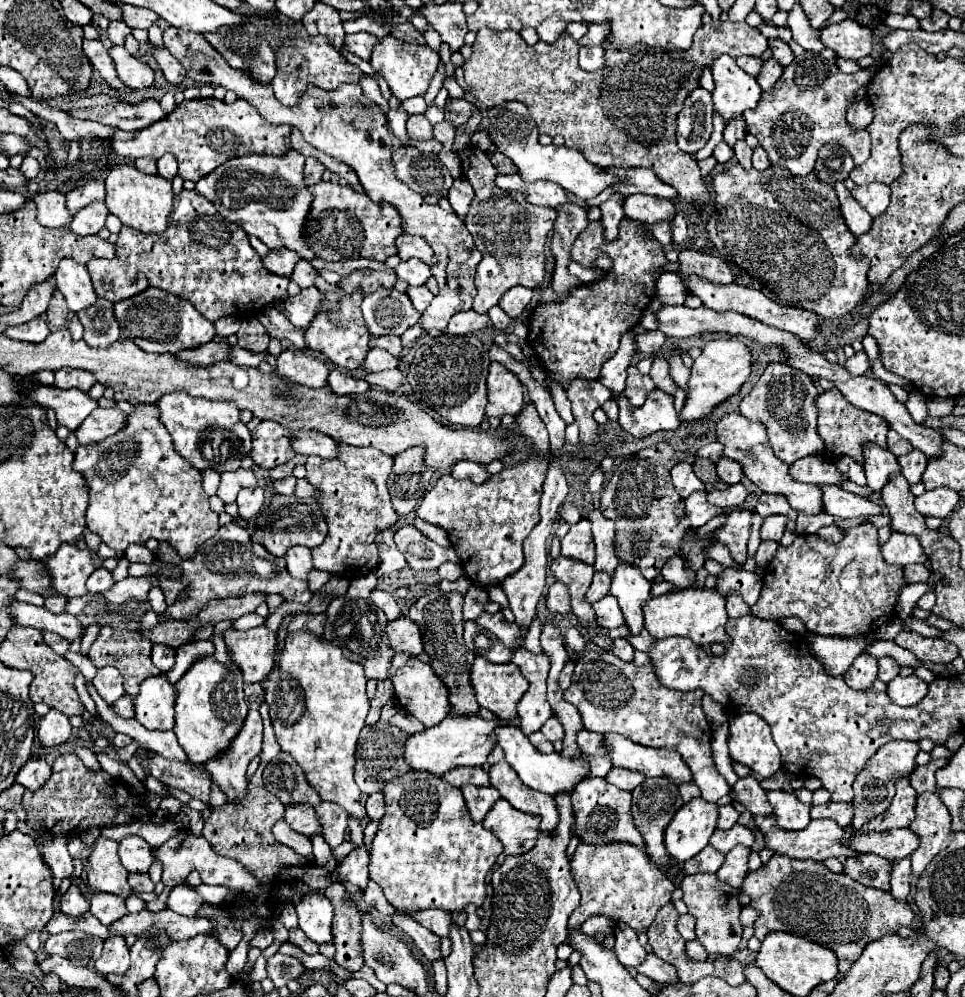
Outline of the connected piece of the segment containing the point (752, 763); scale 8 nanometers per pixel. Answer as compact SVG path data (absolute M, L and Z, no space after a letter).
M745 713L731 719L727 745L733 761L751 767L753 773L763 779L781 769L779 749L771 739L769 725L755 713Z

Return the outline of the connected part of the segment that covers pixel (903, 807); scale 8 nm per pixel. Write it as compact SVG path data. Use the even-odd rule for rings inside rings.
M901 779L897 783L897 793L889 805L889 809L885 813L881 813L879 817L871 819L867 825L863 825L859 829L859 833L883 833L895 827L909 827L911 821L915 819L915 789L909 785L909 779Z

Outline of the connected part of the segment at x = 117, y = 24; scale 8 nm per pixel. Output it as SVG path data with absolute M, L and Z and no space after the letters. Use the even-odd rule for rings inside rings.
M111 21L107 33L109 33L109 39L113 45L123 45L125 37L131 33L131 27L127 27L123 21Z

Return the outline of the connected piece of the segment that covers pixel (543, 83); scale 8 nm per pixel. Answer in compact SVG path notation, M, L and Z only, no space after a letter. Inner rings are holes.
M721 21L719 25L705 23L697 29L693 45L687 51L675 49L673 45L667 47L647 47L647 45L633 45L631 49L619 49L609 39L603 41L605 49L605 67L597 73L583 71L577 63L577 41L563 31L555 43L543 43L529 47L517 31L491 31L479 29L477 39L473 43L471 61L463 65L465 81L473 87L473 95L485 103L487 107L505 105L507 101L521 101L527 105L533 121L539 127L539 133L549 137L561 135L565 137L567 147L581 149L587 161L599 167L647 167L657 173L657 177L671 187L677 189L679 201L685 209L701 207L709 199L707 185L701 177L697 161L681 153L675 143L677 131L677 115L683 109L685 99L699 87L699 79L703 69L711 69L713 61L727 53L731 57L739 55L753 55L761 57L767 49L767 39L755 29L749 27L745 21Z

